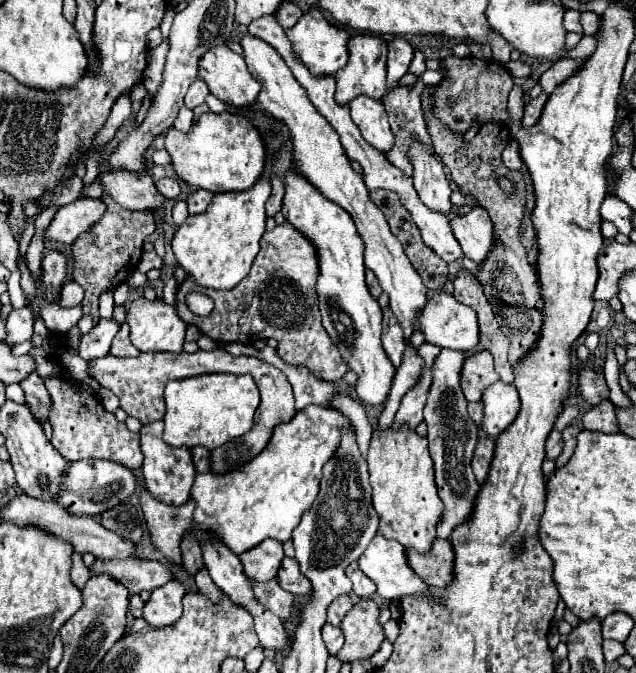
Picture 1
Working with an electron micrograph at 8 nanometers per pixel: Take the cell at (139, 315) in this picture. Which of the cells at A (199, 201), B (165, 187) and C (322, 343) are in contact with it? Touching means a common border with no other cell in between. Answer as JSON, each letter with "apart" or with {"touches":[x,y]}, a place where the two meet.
{"A":"apart","B":"apart","C":{"touches":[179,316]}}

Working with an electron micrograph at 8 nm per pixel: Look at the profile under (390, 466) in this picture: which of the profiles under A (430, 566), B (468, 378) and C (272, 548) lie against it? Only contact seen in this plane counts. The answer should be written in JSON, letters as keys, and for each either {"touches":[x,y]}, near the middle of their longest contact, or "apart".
{"A":{"touches":[421,552]},"B":"apart","C":"apart"}

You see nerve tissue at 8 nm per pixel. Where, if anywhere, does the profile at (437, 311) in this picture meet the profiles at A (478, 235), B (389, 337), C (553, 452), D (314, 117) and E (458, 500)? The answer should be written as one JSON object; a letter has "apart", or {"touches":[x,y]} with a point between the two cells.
{"A":"apart","B":"apart","C":"apart","D":{"touches":[422,307]},"E":{"touches":[452,349]}}

